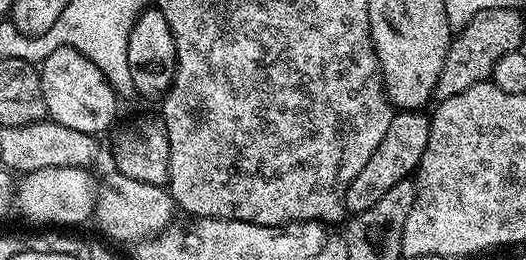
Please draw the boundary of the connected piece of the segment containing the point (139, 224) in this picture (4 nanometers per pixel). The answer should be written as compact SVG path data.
M117 172L104 175L97 183L93 221L98 221L99 228L118 242L134 244L141 239L159 235L175 221L174 214L174 198L166 186L144 184L144 180L132 180L132 176Z

